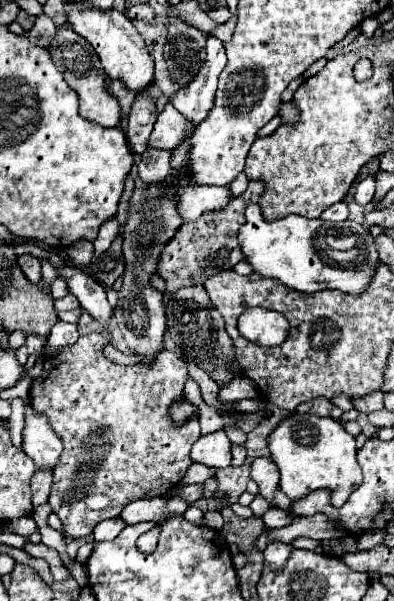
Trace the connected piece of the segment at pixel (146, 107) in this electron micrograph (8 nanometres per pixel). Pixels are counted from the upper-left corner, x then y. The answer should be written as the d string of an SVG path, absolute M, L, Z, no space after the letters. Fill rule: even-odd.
M144 89L132 105L132 111L128 117L128 129L126 129L126 137L128 137L128 143L134 153L138 153L138 155L144 153L146 141L152 133L156 117L158 117L156 101L150 97L148 89Z

